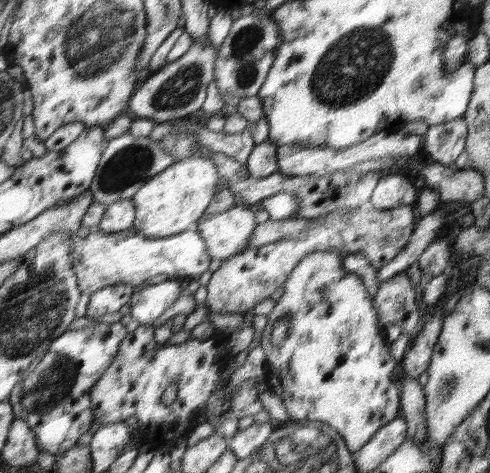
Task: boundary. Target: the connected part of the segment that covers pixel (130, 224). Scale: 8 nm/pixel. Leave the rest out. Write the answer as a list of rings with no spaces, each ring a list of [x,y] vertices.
[[[118,200],[109,206],[98,230],[102,233],[115,234],[133,230],[138,218],[138,206],[134,200]]]

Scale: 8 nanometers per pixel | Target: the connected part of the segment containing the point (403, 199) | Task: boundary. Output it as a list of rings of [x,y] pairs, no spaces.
[[[398,171],[386,173],[382,176],[368,205],[375,210],[392,210],[406,205],[415,205],[417,201],[416,189]]]

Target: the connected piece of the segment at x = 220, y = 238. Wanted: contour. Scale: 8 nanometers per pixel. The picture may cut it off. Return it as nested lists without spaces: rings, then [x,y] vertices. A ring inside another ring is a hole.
[[[236,206],[224,214],[203,216],[199,232],[208,240],[212,258],[222,261],[248,250],[248,242],[254,234],[256,216],[243,206]]]

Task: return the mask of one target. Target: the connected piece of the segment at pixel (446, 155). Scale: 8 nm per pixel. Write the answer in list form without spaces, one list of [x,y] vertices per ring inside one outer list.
[[[465,116],[428,127],[424,137],[425,150],[438,163],[450,166],[465,150],[468,127]]]

